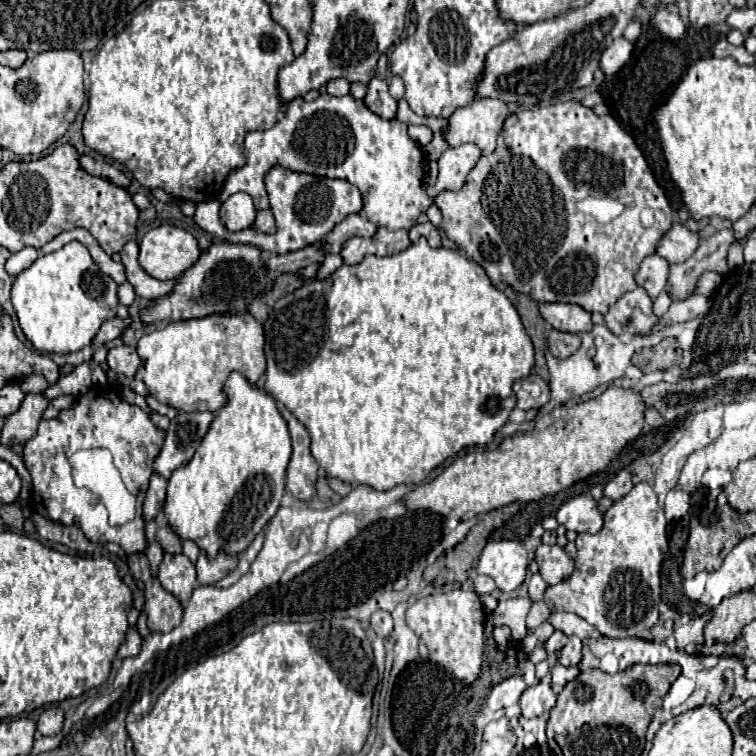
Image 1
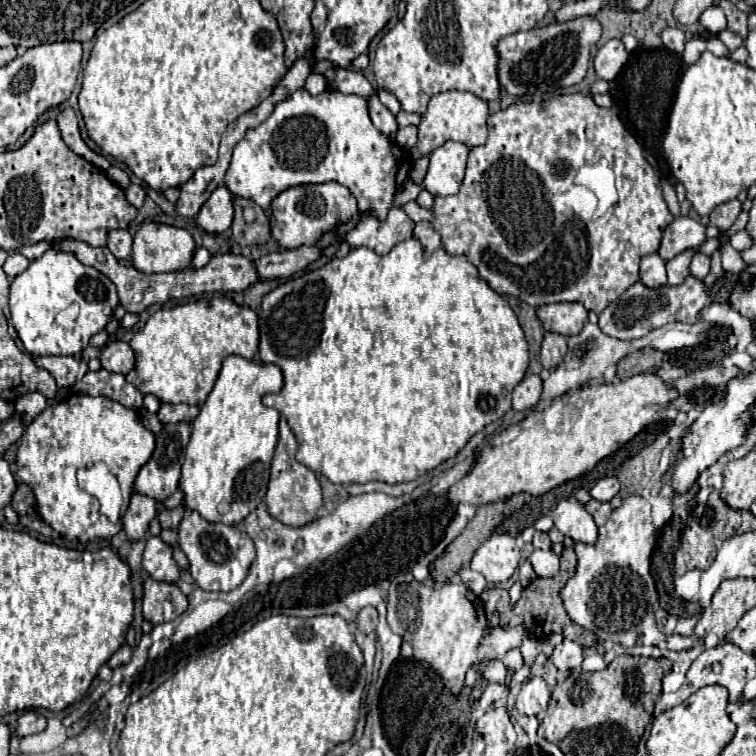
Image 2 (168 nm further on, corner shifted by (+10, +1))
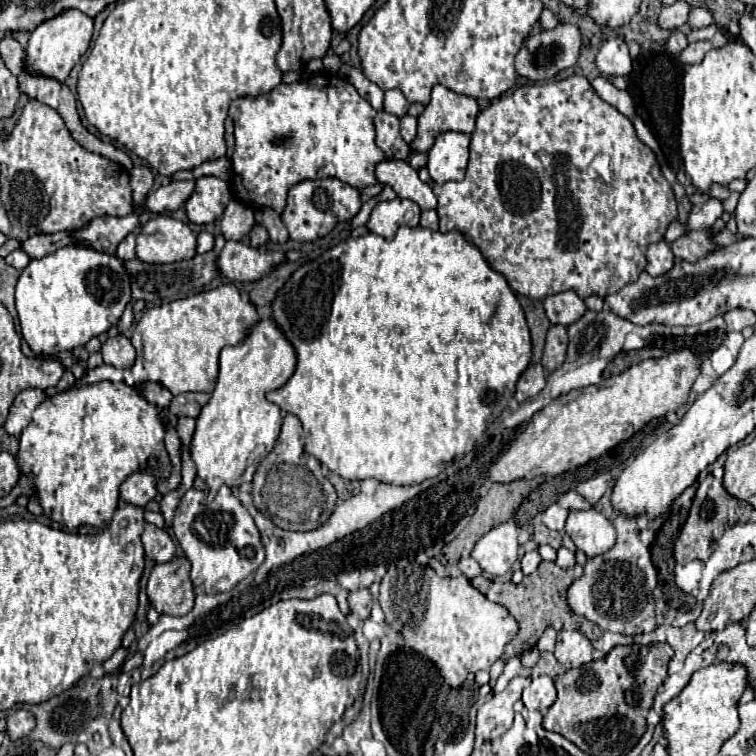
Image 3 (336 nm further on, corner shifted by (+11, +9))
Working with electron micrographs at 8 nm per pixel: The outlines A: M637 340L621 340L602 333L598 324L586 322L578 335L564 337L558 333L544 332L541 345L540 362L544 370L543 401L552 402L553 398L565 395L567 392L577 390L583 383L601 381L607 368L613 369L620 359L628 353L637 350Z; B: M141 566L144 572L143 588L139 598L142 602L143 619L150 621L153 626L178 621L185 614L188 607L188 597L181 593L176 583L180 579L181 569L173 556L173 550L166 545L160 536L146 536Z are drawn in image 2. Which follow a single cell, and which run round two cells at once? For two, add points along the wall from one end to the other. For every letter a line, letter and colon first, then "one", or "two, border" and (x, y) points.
A: two, border (567, 338), (565, 354), (558, 364), (545, 373)
B: two, border (144, 575), (149, 575), (155, 580), (175, 584)

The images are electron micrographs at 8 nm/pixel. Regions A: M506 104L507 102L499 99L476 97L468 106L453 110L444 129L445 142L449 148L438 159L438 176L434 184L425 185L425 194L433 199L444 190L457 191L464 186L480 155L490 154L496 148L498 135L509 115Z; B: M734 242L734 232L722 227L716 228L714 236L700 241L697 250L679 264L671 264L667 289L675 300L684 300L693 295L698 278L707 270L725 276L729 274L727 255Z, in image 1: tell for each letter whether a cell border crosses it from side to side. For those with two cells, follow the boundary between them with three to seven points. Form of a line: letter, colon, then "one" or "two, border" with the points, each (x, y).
A: two, border (449, 147), (464, 142), (471, 142), (483, 154)
B: one

